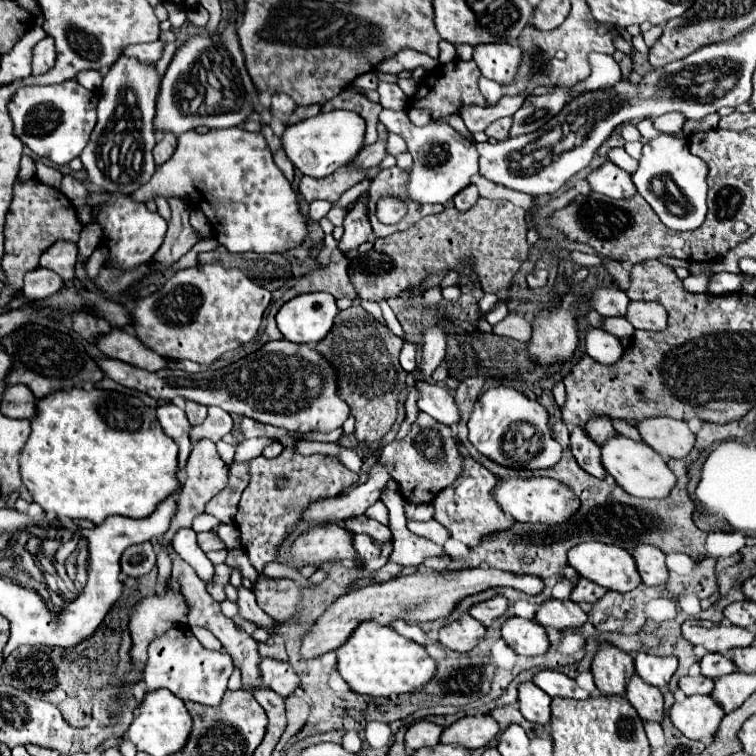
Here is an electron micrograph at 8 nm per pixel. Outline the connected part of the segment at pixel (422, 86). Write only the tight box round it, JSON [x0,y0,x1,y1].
[411,61,485,117]

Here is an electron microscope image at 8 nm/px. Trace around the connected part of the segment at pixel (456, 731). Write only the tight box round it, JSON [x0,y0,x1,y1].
[441,715,499,749]

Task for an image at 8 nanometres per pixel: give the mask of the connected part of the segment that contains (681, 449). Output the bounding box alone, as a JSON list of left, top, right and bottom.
[637,417,695,459]

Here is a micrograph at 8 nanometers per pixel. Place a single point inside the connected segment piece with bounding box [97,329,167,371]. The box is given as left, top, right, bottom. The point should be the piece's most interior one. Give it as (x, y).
(119, 345)

